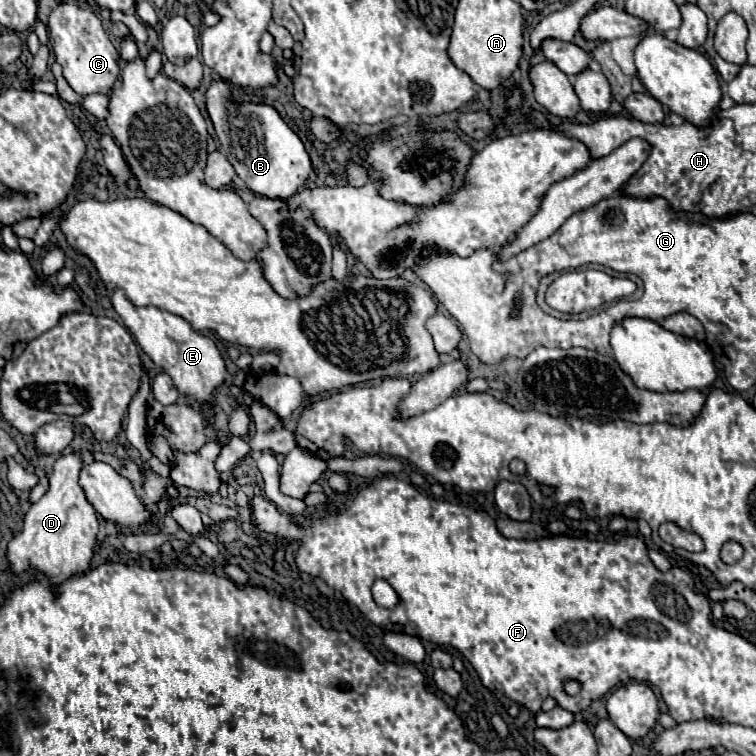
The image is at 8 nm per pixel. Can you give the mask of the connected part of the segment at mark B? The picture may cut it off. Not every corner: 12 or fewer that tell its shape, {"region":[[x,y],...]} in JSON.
{"region":[[231,83],[205,99],[223,155],[253,193],[289,199],[305,185],[303,141]]}

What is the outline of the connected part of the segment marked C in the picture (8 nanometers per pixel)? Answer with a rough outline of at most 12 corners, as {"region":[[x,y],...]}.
{"region":[[77,3],[49,15],[49,49],[79,95],[111,93],[119,53]]}

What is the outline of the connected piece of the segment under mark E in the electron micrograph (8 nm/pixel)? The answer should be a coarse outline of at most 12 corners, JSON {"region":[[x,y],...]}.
{"region":[[123,289],[111,303],[179,393],[211,401],[225,361],[209,337]]}

